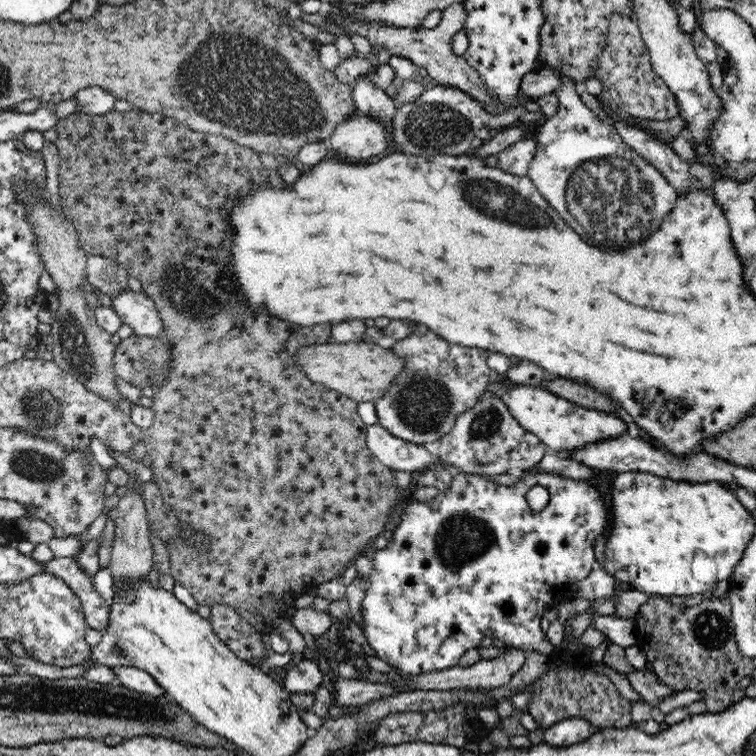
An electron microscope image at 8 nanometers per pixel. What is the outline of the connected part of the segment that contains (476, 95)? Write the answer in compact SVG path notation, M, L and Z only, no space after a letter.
M464 2L451 4L448 8L442 11L442 17L436 28L396 28L388 27L381 22L365 22L365 20L359 20L351 14L347 14L341 6L334 5L330 12L334 15L334 24L345 31L346 36L358 35L365 37L370 41L372 47L381 48L386 47L390 55L400 56L412 61L414 65L423 67L428 71L428 76L434 79L435 84L444 86L450 86L462 90L462 92L470 95L470 97L476 99L476 101L482 103L482 109L486 109L486 112L490 114L502 114L506 112L507 106L503 102L499 102L495 96L491 96L487 92L486 85L482 81L482 77L470 67L470 64L463 58L454 54L452 49L452 39L455 34L458 34L460 30L465 29L464 22L466 22L466 7Z

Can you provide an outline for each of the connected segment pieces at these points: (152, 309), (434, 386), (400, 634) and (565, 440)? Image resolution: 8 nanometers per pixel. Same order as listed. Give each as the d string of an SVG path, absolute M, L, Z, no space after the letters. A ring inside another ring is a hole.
M126 288L114 294L112 304L122 324L128 324L138 336L159 338L162 334L162 319L154 301L144 292Z
M414 324L410 334L406 338L397 340L391 351L403 359L405 367L395 376L391 387L374 403L378 424L402 440L429 447L437 444L442 436L452 430L458 416L468 412L474 404L489 396L488 388L494 374L486 365L489 354L487 350L450 344L438 338L426 326Z
M458 472L454 474L450 488L446 492L440 492L430 502L414 500L408 503L401 519L402 522L396 528L396 532L386 548L374 552L373 572L370 576L369 588L361 602L360 614L364 618L362 632L366 636L368 644L376 651L377 658L399 669L401 676L405 677L443 671L458 665L458 660L468 650L481 647L485 636L500 639L504 643L504 648L535 651L550 657L556 646L546 638L546 633L541 627L541 620L544 618L546 610L556 607L561 600L569 599L577 594L578 582L586 579L586 576L590 576L590 572L597 567L594 555L596 539L600 536L605 537L608 534L608 528L612 525L610 506L606 505L602 494L594 485L590 485L588 480L574 480L553 472L530 472L530 474L521 472L519 481L510 486L492 483L482 475ZM537 484L547 488L550 495L546 508L540 512L534 512L525 499L526 492Z
M510 385L498 393L512 416L520 423L520 426L537 436L552 451L562 453L581 449L587 444L616 439L621 434L628 433L628 425L616 417L604 411L584 408L579 404L570 402L542 386L533 387L530 385Z

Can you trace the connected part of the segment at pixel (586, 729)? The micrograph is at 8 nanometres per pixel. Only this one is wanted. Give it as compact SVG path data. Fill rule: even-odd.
M570 717L545 727L543 740L550 746L567 747L586 740L600 729L585 718Z

